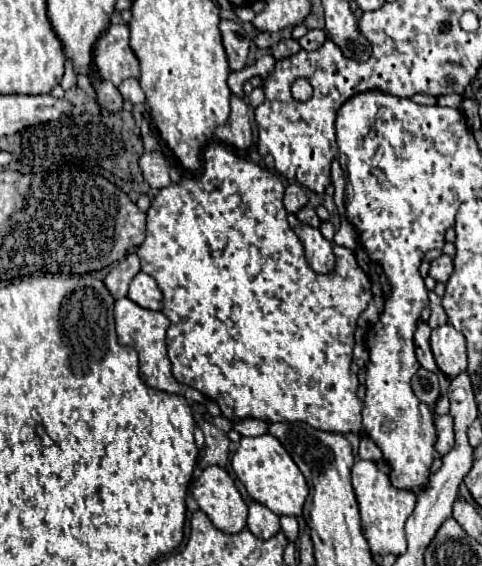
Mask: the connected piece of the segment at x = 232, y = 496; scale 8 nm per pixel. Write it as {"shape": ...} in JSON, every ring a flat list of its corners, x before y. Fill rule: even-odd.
{"shape":[[205,468,191,492,199,504,199,510,203,510,219,530,237,534,245,528,247,504,223,468]]}

